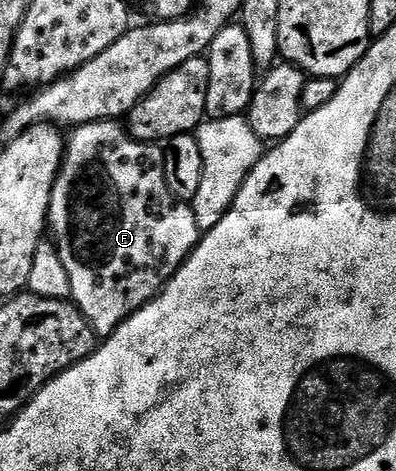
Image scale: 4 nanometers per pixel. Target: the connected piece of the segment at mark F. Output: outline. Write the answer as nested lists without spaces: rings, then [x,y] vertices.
[[[108,121],[106,123],[84,123],[82,127],[74,128],[70,132],[63,149],[63,164],[53,185],[53,193],[49,201],[49,213],[47,214],[49,224],[49,235],[59,250],[61,265],[65,265],[65,271],[69,273],[69,285],[71,286],[70,302],[78,307],[89,321],[89,325],[95,331],[96,336],[106,337],[112,335],[115,330],[123,324],[133,313],[142,311],[147,303],[154,303],[158,300],[159,293],[163,286],[179,272],[181,265],[195,252],[199,246],[201,232],[194,216],[192,204],[187,201],[180,201],[169,193],[165,181],[165,157],[163,147],[154,143],[142,143],[141,140],[131,136],[131,132],[119,121]]]

